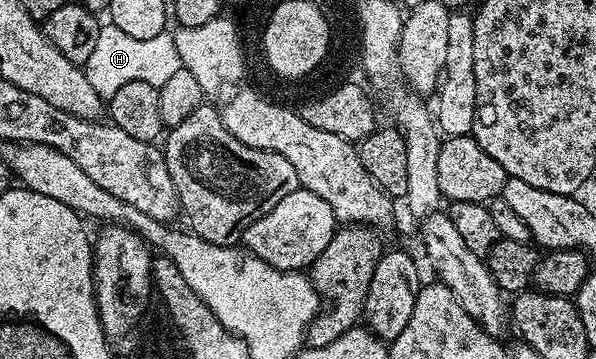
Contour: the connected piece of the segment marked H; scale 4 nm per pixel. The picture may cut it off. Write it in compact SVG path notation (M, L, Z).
M108 22L102 25L100 37L96 40L95 49L92 50L84 71L92 88L104 100L108 100L127 82L148 82L149 85L159 88L180 68L182 59L179 50L176 49L173 33L165 31L155 38L138 39L125 34L119 27Z

